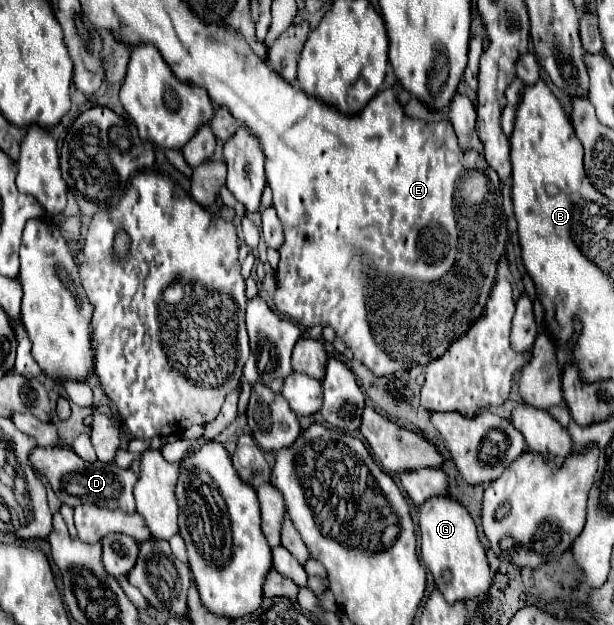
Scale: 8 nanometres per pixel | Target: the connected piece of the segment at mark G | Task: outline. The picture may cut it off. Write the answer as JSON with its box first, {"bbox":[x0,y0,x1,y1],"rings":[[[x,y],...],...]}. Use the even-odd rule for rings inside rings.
{"bbox":[418,497,492,605],"rings":[[[430,497],[418,507],[418,527],[420,527],[420,557],[430,569],[438,591],[452,605],[456,601],[466,601],[488,591],[492,583],[492,573],[488,569],[484,547],[478,539],[478,529],[470,513],[452,497]]]}

